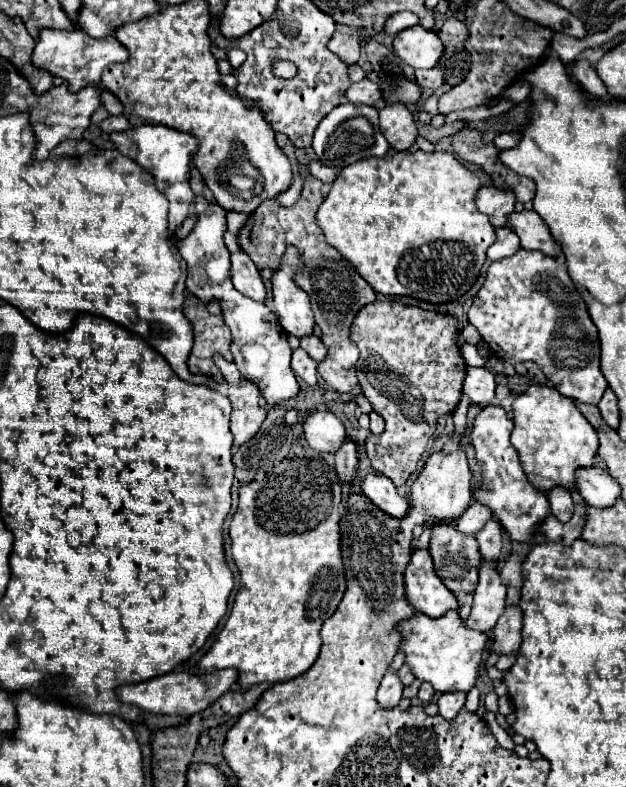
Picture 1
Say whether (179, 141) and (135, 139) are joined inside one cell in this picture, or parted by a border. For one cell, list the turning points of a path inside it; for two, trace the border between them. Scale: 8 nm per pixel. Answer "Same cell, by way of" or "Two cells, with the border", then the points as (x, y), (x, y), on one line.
Same cell, by way of (147, 142)

